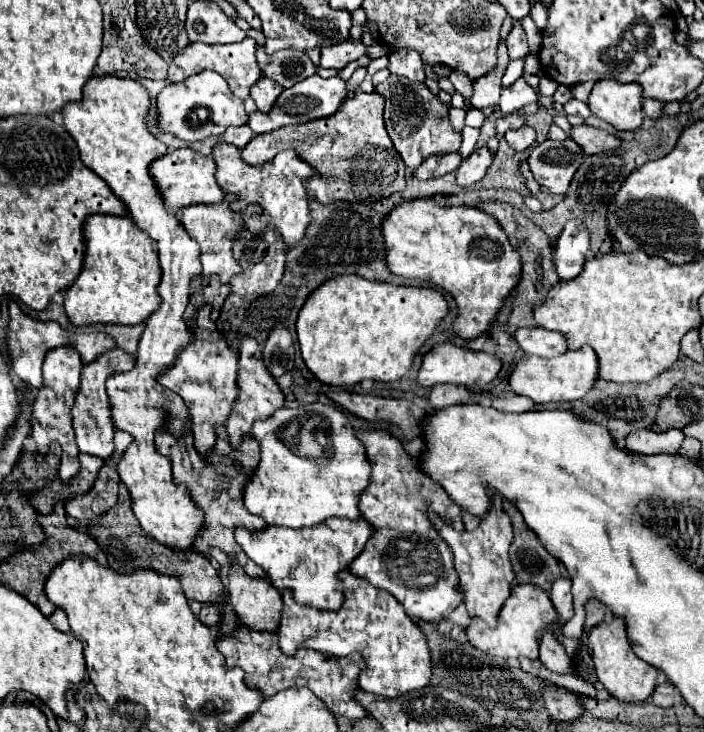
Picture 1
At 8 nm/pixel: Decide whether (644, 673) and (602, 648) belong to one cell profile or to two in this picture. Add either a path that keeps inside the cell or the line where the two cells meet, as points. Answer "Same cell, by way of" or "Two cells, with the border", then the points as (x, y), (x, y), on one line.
Same cell, by way of (620, 662)

